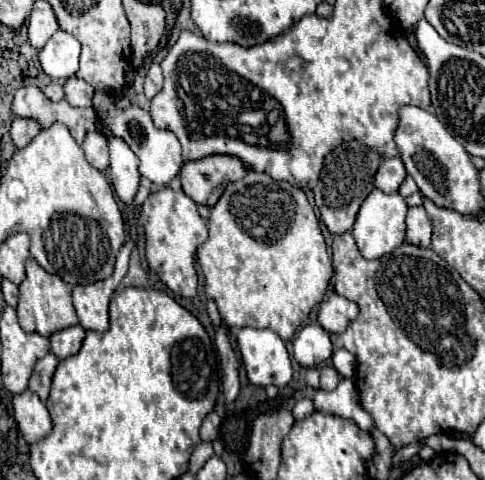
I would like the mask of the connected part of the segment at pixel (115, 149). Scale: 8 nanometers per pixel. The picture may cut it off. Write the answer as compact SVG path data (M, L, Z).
M108 133L106 139L110 147L110 181L120 201L124 205L132 205L140 183L138 157L130 151L130 147L122 139L116 139Z

